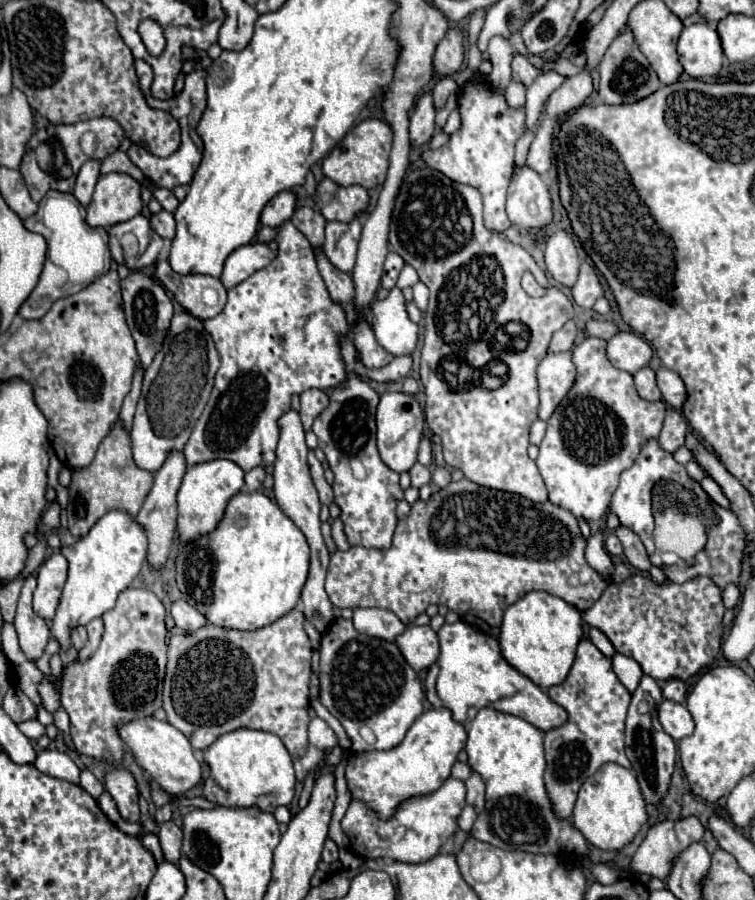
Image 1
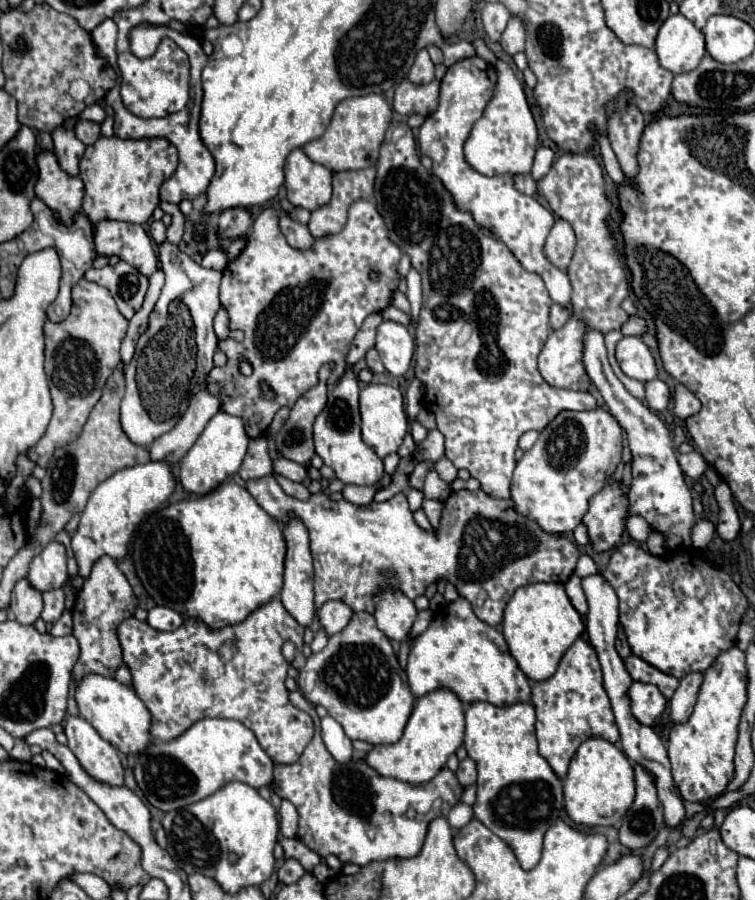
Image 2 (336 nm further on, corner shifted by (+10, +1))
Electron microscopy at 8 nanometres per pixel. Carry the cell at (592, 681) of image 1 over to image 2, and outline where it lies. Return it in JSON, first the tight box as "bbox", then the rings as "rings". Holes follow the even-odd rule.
{"bbox":[531,639,619,779],"rings":[[[577,639],[567,649],[553,677],[533,685],[531,701],[537,711],[535,729],[537,729],[537,741],[539,741],[539,755],[547,759],[547,763],[551,765],[551,769],[559,779],[567,775],[569,761],[585,739],[599,737],[609,743],[619,741],[619,729],[615,725],[609,697],[603,689],[597,653],[583,639]]]}

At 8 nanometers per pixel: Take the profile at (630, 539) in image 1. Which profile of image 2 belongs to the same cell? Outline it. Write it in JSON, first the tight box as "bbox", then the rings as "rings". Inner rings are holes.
{"bbox":[627,517,651,543],"rings":[[[629,517],[627,519],[627,533],[629,533],[629,537],[633,539],[633,541],[637,541],[637,543],[645,543],[645,539],[649,537],[649,533],[651,533],[651,527],[645,523],[645,519],[641,519],[641,517]]]}

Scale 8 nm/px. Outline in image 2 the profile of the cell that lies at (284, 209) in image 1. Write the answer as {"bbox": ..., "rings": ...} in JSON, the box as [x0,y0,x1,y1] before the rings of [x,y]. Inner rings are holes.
{"bbox":[219,207,253,239],"rings":[[[235,207],[235,209],[227,209],[219,215],[219,237],[229,237],[229,239],[237,239],[249,233],[253,225],[253,217],[247,209]]]}

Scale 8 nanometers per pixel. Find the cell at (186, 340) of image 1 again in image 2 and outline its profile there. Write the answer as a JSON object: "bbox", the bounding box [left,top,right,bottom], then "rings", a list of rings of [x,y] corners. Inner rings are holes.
{"bbox":[121,239,223,447],"rings":[[[167,239],[157,247],[157,251],[159,251],[159,261],[163,265],[163,273],[165,273],[165,287],[157,299],[155,309],[151,311],[147,331],[137,341],[135,357],[125,371],[127,389],[121,401],[121,427],[131,439],[131,443],[141,445],[141,447],[149,447],[157,437],[171,431],[177,425],[177,421],[183,417],[191,395],[201,389],[201,377],[205,377],[207,371],[213,367],[213,353],[217,347],[217,335],[213,331],[213,317],[221,307],[219,283],[221,283],[223,271],[201,267],[191,257],[177,251],[177,245],[169,243]]]}

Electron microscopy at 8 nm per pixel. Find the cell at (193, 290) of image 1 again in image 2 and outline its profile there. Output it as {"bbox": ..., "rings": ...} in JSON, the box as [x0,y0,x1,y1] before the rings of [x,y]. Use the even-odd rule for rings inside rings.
{"bbox":[215,309,231,339],"rings":[[[219,309],[217,315],[215,315],[215,333],[219,335],[219,339],[231,337],[231,331],[229,331],[229,315],[227,315],[225,309]]]}

